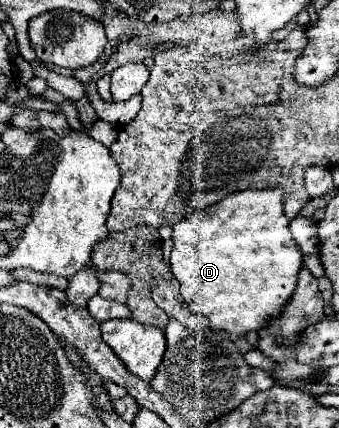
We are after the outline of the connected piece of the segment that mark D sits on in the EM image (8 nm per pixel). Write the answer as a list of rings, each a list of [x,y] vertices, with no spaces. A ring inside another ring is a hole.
[[[280,189],[262,191],[242,191],[224,197],[222,201],[182,219],[172,227],[174,249],[170,255],[170,267],[180,283],[180,293],[194,313],[204,315],[210,327],[232,333],[246,335],[248,331],[264,329],[272,319],[282,315],[284,305],[290,301],[298,273],[302,269],[302,251],[288,229],[288,217],[282,207]]]

